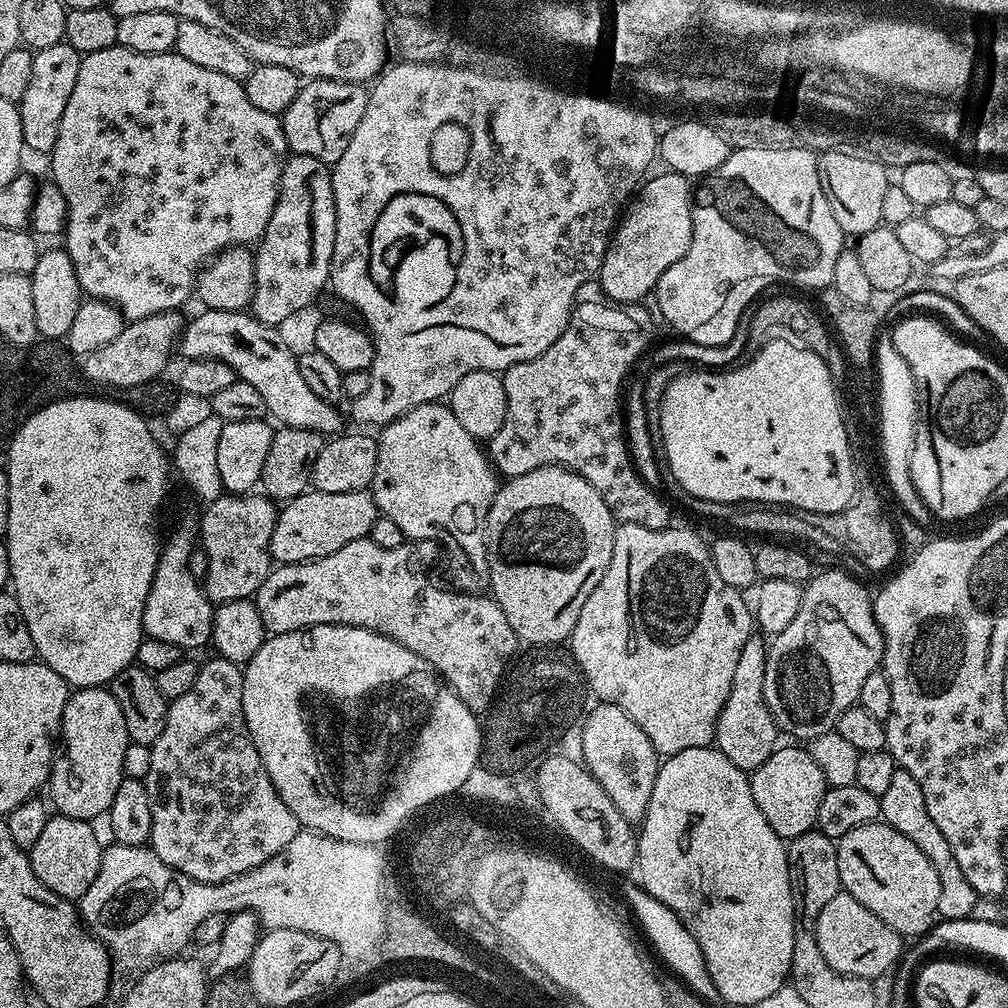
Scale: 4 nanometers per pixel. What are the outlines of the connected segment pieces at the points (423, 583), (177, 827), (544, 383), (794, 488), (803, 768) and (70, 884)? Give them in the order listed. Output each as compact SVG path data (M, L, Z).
M365 538L346 542L342 550L334 550L334 554L326 554L317 560L281 564L273 567L266 582L262 582L256 592L256 609L258 614L262 614L265 629L272 634L293 632L315 624L345 624L380 632L386 638L406 646L406 650L418 654L418 658L436 669L443 683L456 692L462 702L466 702L470 711L487 713L510 661L517 655L516 635L514 630L510 630L510 622L506 622L506 614L502 614L502 606L498 606L491 595L461 592L448 586L439 588L432 584L428 577L428 552L424 548L427 547L406 542L402 546L394 546L394 550L382 550L382 546L374 546L372 539Z
M212 658L209 664L201 663L200 673L194 682L194 686L190 686L190 690L186 690L186 694L182 694L182 698L169 703L166 726L162 726L162 734L158 734L158 738L150 746L149 752L152 753L148 756L148 773L143 773L142 776L146 786L146 794L150 798L150 814L152 815L150 847L152 851L156 853L158 858L162 858L162 862L166 862L174 870L178 870L198 882L206 882L207 884L233 880L232 872L240 876L244 872L262 866L262 862L274 858L274 854L278 854L283 848L290 846L290 838L294 838L294 834L298 834L302 830L300 821L290 810L290 806L286 806L286 802L282 802L274 782L270 782L270 774L266 774L266 766L262 766L262 758L258 758L258 750L248 733L248 727L242 714L243 681L244 673L241 665L219 658Z
M587 287L578 290L576 299L579 303L573 307L562 334L554 338L549 348L542 350L538 358L518 362L502 373L506 386L506 422L502 422L502 430L498 430L498 434L487 441L486 452L493 469L504 478L530 474L530 470L538 470L547 464L569 468L586 478L586 482L590 482L590 486L594 486L594 490L602 494L606 506L620 524L646 526L646 530L662 530L670 524L668 504L656 493L659 491L653 485L647 484L639 476L632 465L628 440L624 437L622 407L622 393L632 372L630 370L635 366L636 359L644 351L645 355L653 343L654 327L650 314L640 302L617 304L607 298L584 300L588 291Z
M772 338L767 342L769 344L766 345L765 348L749 362L749 364L744 364L741 368L732 366L727 370L698 370L700 372L688 373L685 371L678 376L677 382L671 384L669 390L666 391L665 397L661 400L661 436L664 444L662 456L666 461L667 471L670 473L671 479L673 476L673 478L680 483L681 490L689 492L687 495L694 500L709 500L710 502L722 502L723 504L744 504L745 502L750 504L767 504L769 506L783 506L789 510L799 510L801 512L817 512L818 514L828 512L828 508L840 508L840 504L844 504L844 500L848 500L848 496L852 496L852 468L850 467L850 464L854 460L854 453L847 447L844 448L843 435L838 430L838 418L836 417L836 414L840 411L841 402L841 397L838 395L838 384L832 380L830 370L827 369L825 357L821 355L821 353L814 352L811 348L803 347L799 343L793 342L788 338Z
M804 746L796 747L800 748L777 747L776 751L770 754L770 758L766 758L766 762L762 762L762 766L758 766L750 776L754 802L758 802L758 810L762 810L766 822L770 822L770 830L774 830L774 834L778 834L785 842L798 838L816 828L818 806L822 806L824 793L829 789L829 784L818 763L811 756L809 749Z
M59 814L49 815L46 827L38 837L38 842L30 849L30 859L38 882L62 898L78 902L90 890L90 882L98 878L102 843L96 837L91 823L78 818L66 818Z

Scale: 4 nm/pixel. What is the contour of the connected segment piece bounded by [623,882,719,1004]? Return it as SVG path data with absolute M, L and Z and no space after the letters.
M632 882L632 884L626 885L624 896L623 899L633 919L637 922L639 929L642 928L663 962L687 983L685 985L689 988L689 991L708 1004L717 1003L719 1001L717 987L714 986L713 979L710 978L702 950L699 949L698 942L686 930L686 926L682 924L678 916L668 906L663 906L662 902L658 902L656 898L637 883Z

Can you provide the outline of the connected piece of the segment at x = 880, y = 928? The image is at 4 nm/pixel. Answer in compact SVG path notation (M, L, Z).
M841 890L822 906L822 914L816 919L816 941L818 950L822 950L822 958L830 967L843 976L857 976L863 980L875 981L876 976L884 976L897 967L902 956L902 937L878 914L866 910L858 898L854 898L849 892Z

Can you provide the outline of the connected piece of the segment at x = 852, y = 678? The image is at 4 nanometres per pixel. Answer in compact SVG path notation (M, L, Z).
M820 570L807 584L803 585L802 606L798 606L798 614L794 614L794 622L790 622L790 626L786 626L786 630L782 630L778 635L771 637L770 643L767 645L768 657L766 658L766 678L764 679L764 701L774 718L777 729L781 733L793 732L800 739L797 741L811 742L820 735L833 731L838 718L842 718L842 714L846 714L846 710L859 701L862 682L870 673L881 667L884 659L884 635L878 626L876 616L872 613L872 602L873 597L870 592L868 596L867 590L854 577L847 576L844 572L824 572L824 570Z

